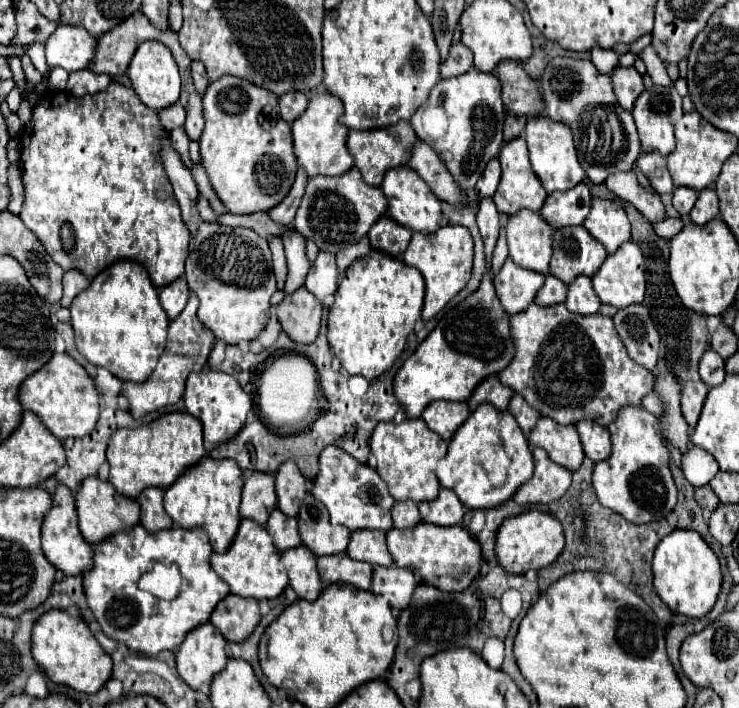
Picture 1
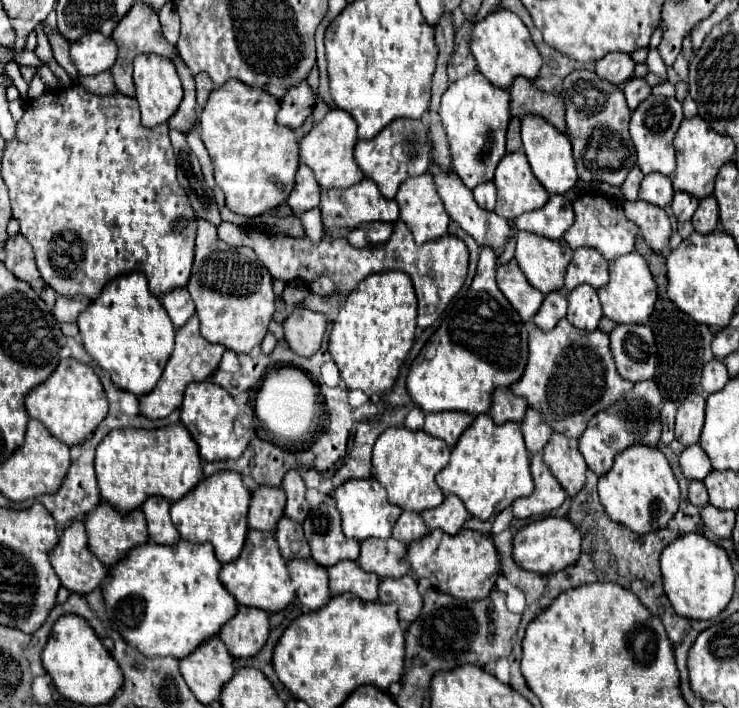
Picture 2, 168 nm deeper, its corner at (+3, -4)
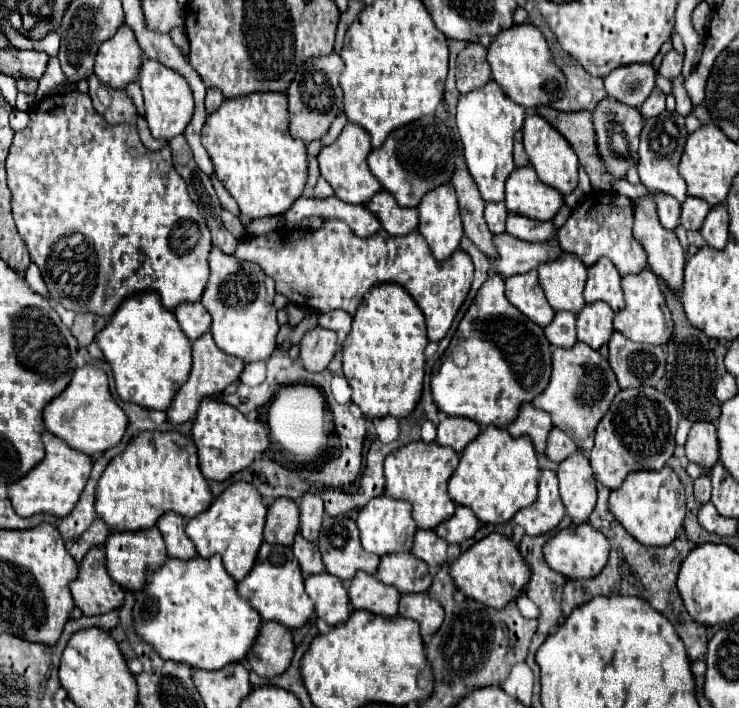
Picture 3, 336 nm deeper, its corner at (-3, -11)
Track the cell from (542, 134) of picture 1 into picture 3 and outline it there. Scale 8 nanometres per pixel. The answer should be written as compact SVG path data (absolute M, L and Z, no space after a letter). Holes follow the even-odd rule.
M529 113L525 117L525 125L523 125L523 145L525 151L529 155L531 165L535 167L539 179L553 187L555 191L559 191L561 195L569 195L573 193L573 189L577 187L577 171L579 171L579 161L575 151L569 147L569 141L557 131L553 129L543 117L539 117L537 113Z

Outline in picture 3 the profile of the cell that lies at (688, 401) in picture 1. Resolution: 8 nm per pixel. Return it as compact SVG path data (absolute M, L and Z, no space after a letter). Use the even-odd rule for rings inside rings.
M697 421L691 425L685 453L689 461L703 467L713 467L719 461L719 443L713 421Z

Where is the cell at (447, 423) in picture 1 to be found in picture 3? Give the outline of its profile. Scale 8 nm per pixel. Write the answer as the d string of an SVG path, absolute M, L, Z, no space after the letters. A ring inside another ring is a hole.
M441 417L437 425L437 437L435 443L453 447L457 453L461 453L477 435L481 433L479 423L465 419L465 417Z

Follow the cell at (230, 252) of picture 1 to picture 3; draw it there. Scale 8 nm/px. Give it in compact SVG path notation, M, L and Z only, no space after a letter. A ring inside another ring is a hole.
M211 247L209 267L211 275L201 295L201 303L213 319L211 333L217 347L227 355L243 359L245 363L269 359L275 351L275 335L279 331L277 309L273 305L273 279L267 277L259 265L239 261L233 255L225 255L217 247Z

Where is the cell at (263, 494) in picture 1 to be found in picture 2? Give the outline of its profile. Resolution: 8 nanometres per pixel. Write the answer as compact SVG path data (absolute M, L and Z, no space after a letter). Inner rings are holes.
M261 486L253 492L249 508L249 528L273 532L285 510L285 492L275 486Z

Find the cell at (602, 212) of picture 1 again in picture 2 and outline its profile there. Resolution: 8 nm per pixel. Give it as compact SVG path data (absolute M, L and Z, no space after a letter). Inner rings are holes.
M587 192L585 196L581 196L573 202L575 220L569 226L569 232L565 232L563 240L571 246L571 250L589 246L589 248L599 250L609 262L613 262L617 256L623 256L623 254L629 254L635 250L635 238L639 234L639 228L637 228L637 224L633 224L631 220L625 218L621 206L615 206L611 200L595 196L595 194L599 194L599 192Z

